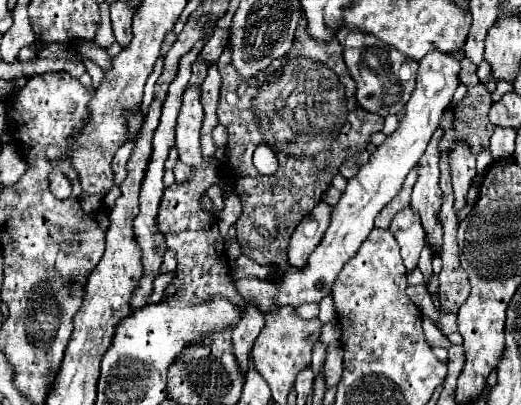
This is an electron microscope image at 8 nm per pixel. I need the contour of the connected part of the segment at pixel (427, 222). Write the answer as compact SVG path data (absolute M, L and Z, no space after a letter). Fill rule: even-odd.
M441 129L433 133L425 155L417 163L419 179L413 187L413 197L411 197L411 209L421 219L421 225L427 235L427 245L433 257L441 251L443 245L443 225L439 221L439 211L443 203L443 193L439 189L439 149L437 149L439 139L441 139Z

